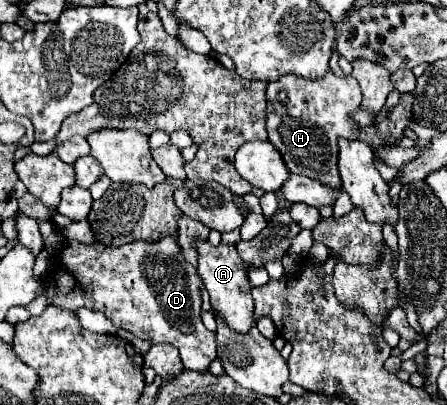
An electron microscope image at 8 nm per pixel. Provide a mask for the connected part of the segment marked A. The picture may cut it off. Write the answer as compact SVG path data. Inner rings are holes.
M197 240L197 270L203 280L203 286L207 288L211 296L211 304L217 316L221 316L229 328L235 332L247 332L253 326L253 298L251 298L251 284L245 272L245 264L237 254L237 248L233 244L217 244L211 246L207 240Z

